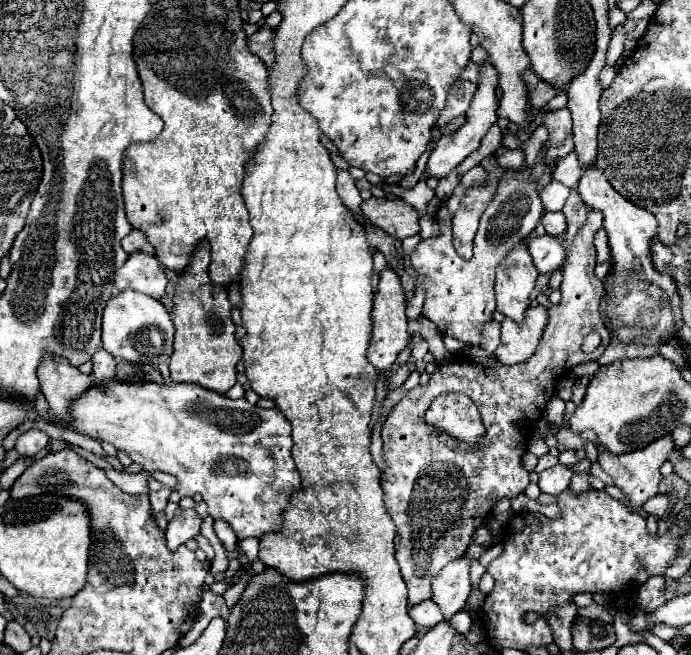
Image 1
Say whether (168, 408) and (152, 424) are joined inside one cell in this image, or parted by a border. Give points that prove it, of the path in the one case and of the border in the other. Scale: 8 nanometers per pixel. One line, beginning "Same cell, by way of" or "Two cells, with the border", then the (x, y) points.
Same cell, by way of (160, 416)

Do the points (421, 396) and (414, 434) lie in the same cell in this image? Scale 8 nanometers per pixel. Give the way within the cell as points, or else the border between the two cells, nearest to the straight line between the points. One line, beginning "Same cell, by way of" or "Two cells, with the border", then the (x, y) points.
Same cell, by way of (416, 412)

